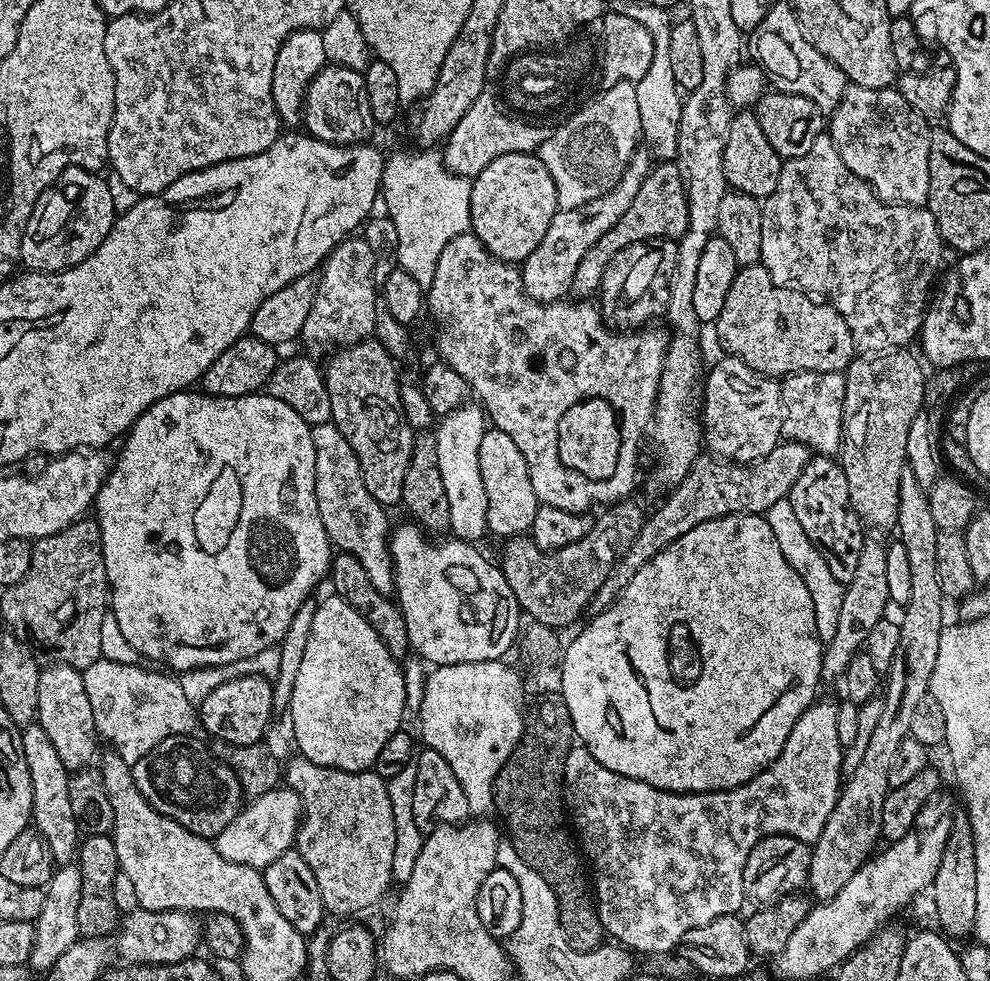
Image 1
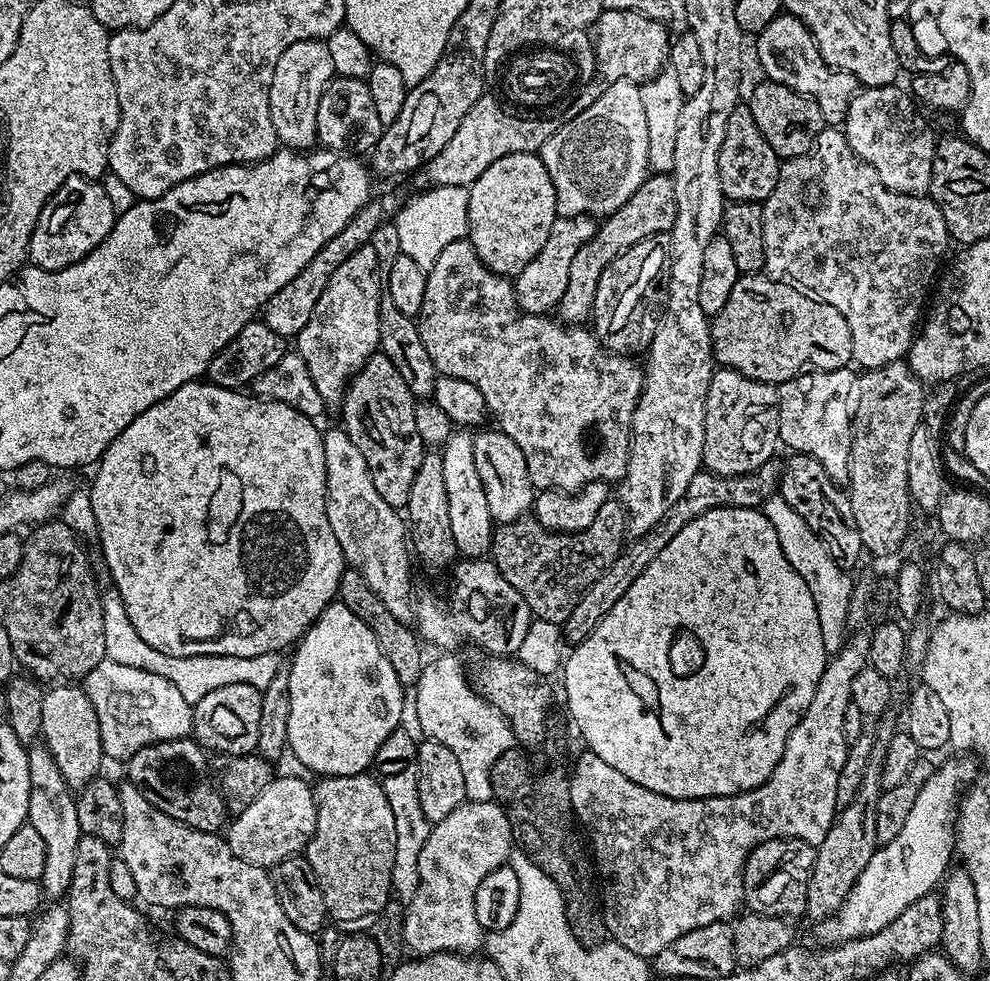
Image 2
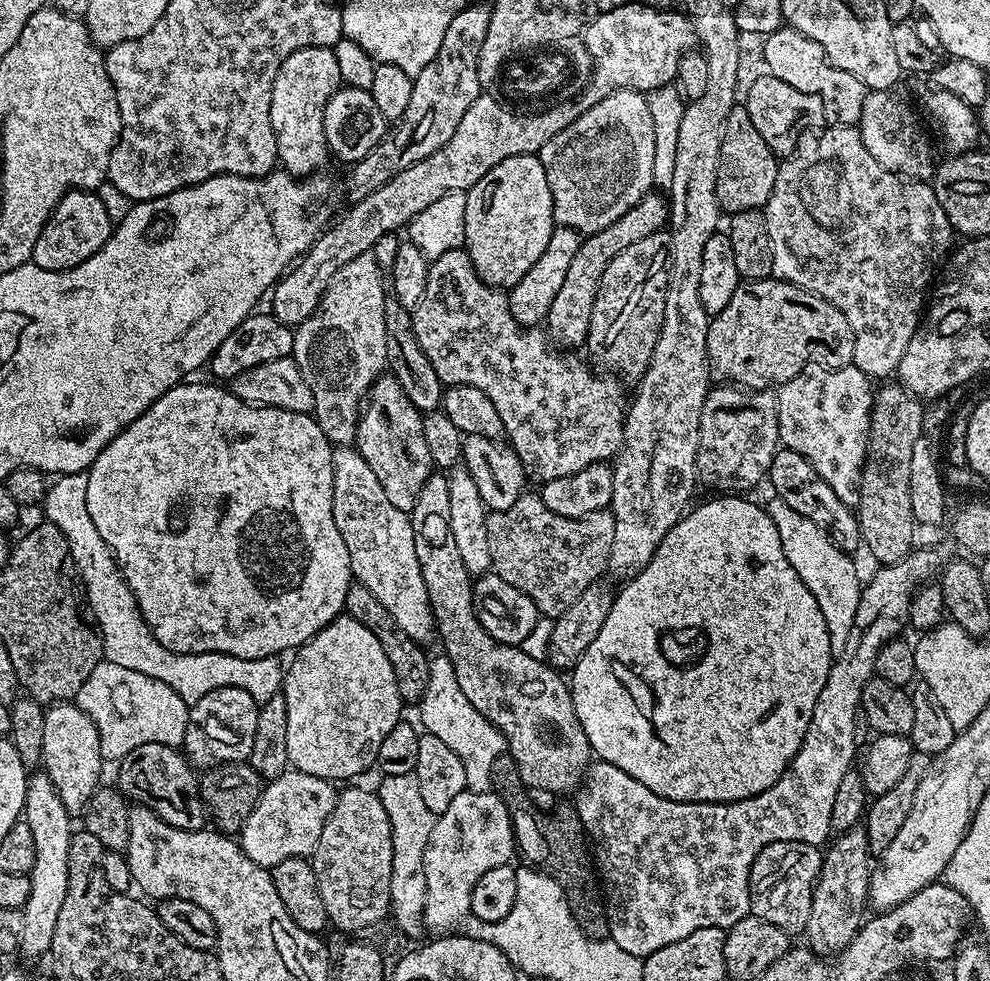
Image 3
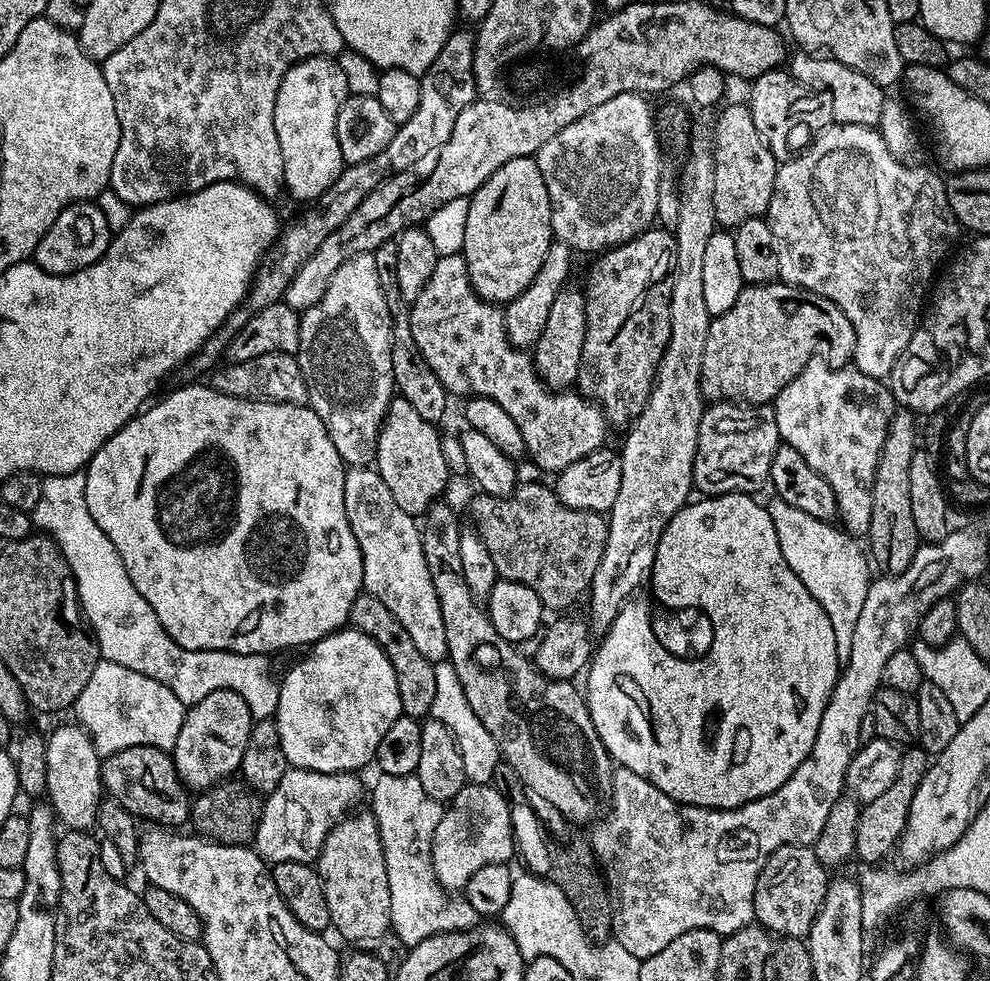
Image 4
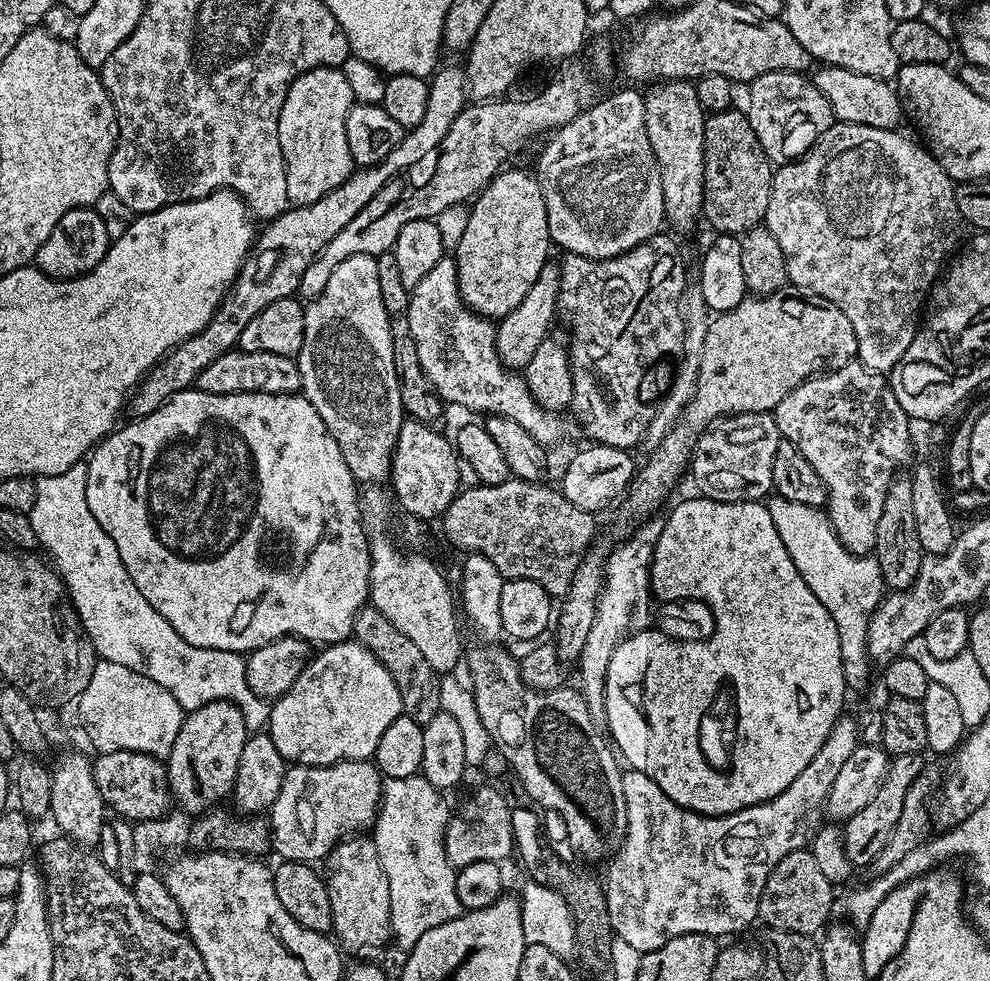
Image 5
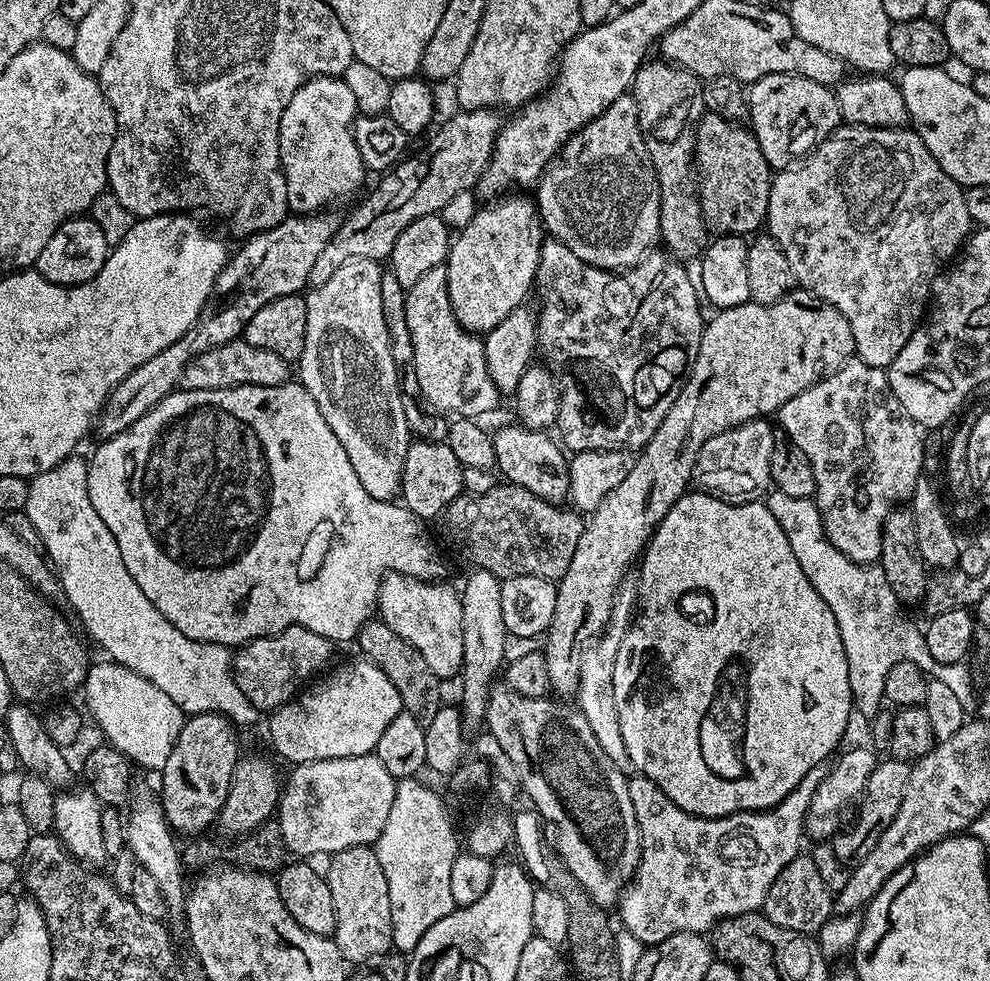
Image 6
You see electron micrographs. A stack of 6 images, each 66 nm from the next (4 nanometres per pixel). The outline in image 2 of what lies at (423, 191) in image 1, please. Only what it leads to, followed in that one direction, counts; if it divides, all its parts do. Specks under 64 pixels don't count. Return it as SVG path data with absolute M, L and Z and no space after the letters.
M449 184L425 187L425 192L412 196L400 208L400 213L395 213L394 222L398 226L398 242L400 251L418 264L423 270L434 266L438 262L438 254L450 246L450 242L458 242L468 235L468 188L455 188Z

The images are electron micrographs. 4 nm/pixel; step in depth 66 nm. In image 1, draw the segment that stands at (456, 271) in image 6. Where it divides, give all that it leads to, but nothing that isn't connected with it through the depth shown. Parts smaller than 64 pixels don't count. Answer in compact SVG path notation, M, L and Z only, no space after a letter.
M530 152L502 154L502 158L494 158L494 162L472 180L470 231L494 258L508 264L519 265L534 254L557 210L554 178L550 178L550 170L546 170L539 155Z

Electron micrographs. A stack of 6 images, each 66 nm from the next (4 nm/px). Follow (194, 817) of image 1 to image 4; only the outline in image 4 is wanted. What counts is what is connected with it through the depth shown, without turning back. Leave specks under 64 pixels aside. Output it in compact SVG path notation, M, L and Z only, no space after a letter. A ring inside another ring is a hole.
M130 746L118 754L103 757L100 765L103 791L117 800L141 821L152 820L156 826L187 825L190 820L190 792L178 778L171 755L154 746ZM144 819L144 820L143 820Z

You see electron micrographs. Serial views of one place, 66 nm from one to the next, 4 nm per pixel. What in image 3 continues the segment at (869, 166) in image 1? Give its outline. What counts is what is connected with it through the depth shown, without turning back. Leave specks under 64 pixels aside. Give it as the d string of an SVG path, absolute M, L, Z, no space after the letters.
M888 89L869 93L863 104L858 131L863 144L884 169L921 182L935 175L936 158L932 156L930 140L915 110L897 91Z

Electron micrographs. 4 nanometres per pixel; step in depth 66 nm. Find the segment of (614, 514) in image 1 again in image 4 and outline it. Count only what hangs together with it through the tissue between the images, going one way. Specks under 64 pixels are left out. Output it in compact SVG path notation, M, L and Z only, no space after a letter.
M517 483L508 496L486 496L476 494L472 500L472 520L476 535L482 538L490 558L494 558L497 577L530 586L534 594L544 603L545 609L568 610L576 599L583 597L592 587L594 570L602 562L602 550L606 550L608 522L601 513L574 510L556 496L551 487L544 484Z

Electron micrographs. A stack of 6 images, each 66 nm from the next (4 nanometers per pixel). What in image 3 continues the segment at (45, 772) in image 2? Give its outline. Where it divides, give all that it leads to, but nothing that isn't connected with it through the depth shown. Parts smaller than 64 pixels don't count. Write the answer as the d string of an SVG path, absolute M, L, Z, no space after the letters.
M36 770L28 777L26 798L22 819L28 823L34 834L34 866L28 873L30 898L26 898L22 909L22 938L19 951L28 956L40 956L49 951L54 938L54 926L58 926L58 910L68 889L68 863L70 862L70 838L74 831L73 813L62 806L54 782L42 770Z

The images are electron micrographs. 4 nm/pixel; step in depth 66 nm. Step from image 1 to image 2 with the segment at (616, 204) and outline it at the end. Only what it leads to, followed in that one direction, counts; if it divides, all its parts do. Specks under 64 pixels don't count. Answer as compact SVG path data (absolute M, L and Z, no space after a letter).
M557 216L554 226L550 226L550 238L542 245L542 250L534 254L526 266L514 277L516 290L516 301L523 312L529 312L535 316L551 313L556 303L562 298L566 291L566 281L570 274L570 262L590 238L594 238L598 224L590 216Z

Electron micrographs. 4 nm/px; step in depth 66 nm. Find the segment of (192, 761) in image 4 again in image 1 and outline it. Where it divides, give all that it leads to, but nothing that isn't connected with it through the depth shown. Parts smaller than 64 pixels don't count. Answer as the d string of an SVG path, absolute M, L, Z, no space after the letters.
M235 676L230 682L218 686L214 694L210 694L198 706L198 724L216 740L224 740L227 744L258 744L265 739L264 731L272 720L272 681L265 676Z

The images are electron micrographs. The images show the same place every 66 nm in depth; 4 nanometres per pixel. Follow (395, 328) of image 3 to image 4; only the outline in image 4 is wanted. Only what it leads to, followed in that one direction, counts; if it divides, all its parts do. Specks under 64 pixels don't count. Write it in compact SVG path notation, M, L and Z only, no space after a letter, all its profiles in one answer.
M387 240L372 253L374 263L378 265L378 282L382 286L382 294L386 298L386 306L390 310L392 319L392 345L390 346L392 383L395 391L402 398L406 398L410 406L414 406L414 410L421 418L426 418L426 422L431 424L439 425L440 419L448 412L450 394L442 386L442 382L438 382L426 358L422 358L422 350L418 350L418 342L414 342L414 330L410 330L410 304L403 300L398 286L398 252L397 241Z

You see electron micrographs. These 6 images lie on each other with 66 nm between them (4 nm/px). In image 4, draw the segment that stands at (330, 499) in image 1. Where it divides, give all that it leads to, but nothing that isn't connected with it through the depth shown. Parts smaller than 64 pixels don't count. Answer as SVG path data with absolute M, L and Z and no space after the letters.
M352 466L345 471L344 509L362 556L364 588L402 622L422 658L443 661L448 655L446 625L442 622L438 594L434 594L432 575L426 570L421 525L394 502L386 482L382 482L380 473L372 466Z

